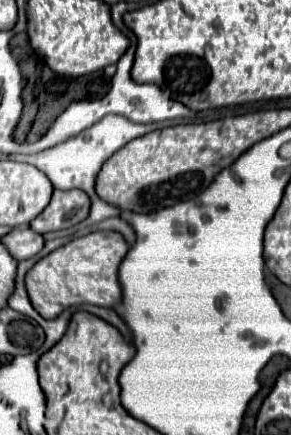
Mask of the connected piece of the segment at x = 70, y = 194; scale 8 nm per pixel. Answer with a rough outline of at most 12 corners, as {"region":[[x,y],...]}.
{"region":[[53,191],[29,227],[37,233],[77,225],[89,215],[83,191]]}

